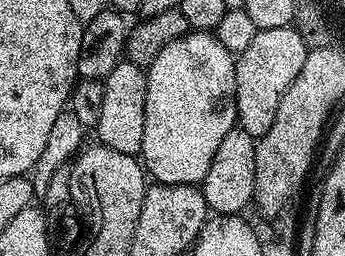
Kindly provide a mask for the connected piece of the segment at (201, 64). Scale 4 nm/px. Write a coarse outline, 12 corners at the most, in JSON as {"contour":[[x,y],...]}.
{"contour":[[207,31],[146,68],[142,166],[200,185],[236,121],[236,60]]}

